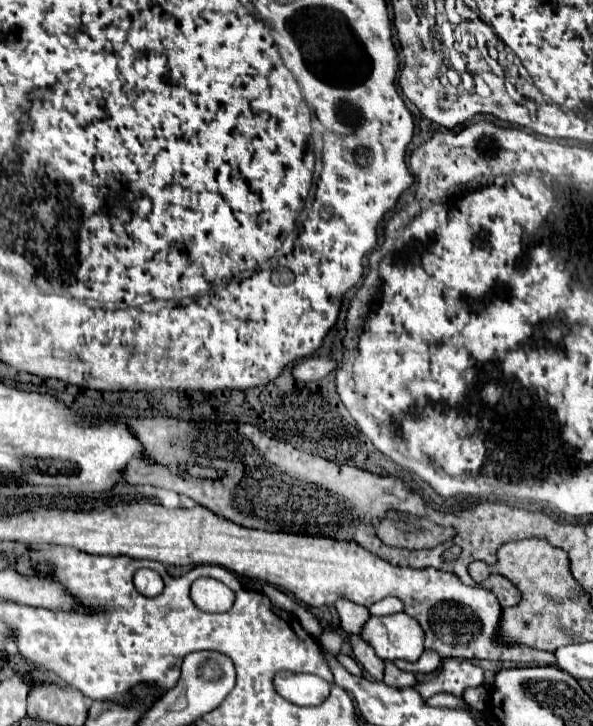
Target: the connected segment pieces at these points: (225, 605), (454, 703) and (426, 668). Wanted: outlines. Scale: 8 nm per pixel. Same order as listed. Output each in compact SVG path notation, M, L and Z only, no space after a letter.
M199 578L191 586L193 602L204 612L223 613L233 605L234 592L213 578Z
M435 694L433 698L427 700L427 704L431 704L431 706L445 706L445 708L467 708L467 710L471 710L461 698L451 696L451 694Z
M423 652L423 656L417 662L407 662L407 660L395 660L393 664L403 670L403 672L421 672L421 674L431 674L441 666L441 656L437 652Z

